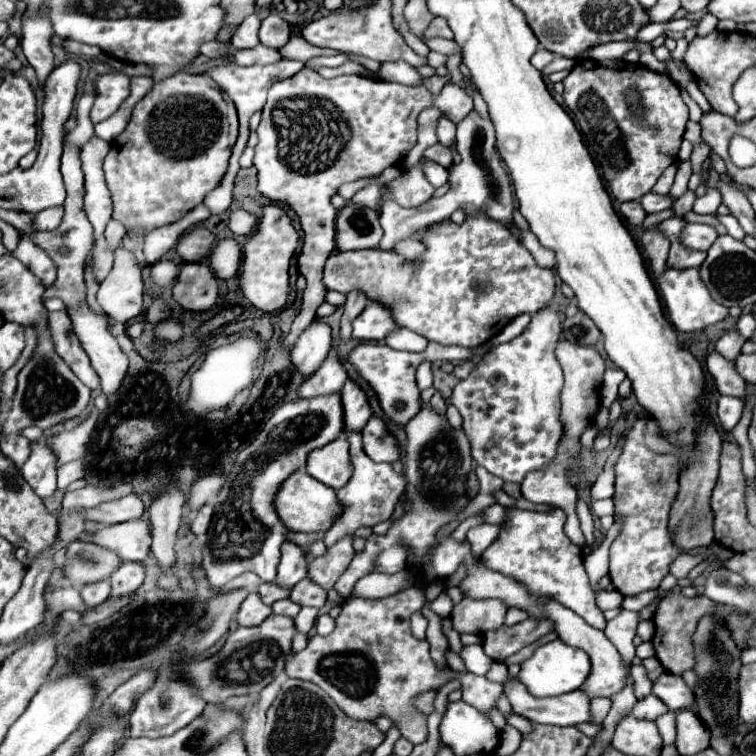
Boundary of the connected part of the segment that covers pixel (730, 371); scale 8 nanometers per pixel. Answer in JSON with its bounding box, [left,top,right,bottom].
[707,351,745,399]

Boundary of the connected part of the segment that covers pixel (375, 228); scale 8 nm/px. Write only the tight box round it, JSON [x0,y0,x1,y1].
[335,203,383,251]

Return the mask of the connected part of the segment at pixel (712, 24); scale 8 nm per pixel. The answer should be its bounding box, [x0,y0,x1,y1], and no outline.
[697,13,717,35]

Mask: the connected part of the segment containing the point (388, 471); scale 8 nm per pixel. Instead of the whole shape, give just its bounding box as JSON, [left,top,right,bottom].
[323,431,405,545]

